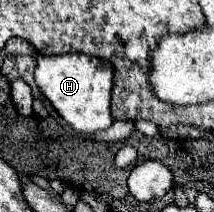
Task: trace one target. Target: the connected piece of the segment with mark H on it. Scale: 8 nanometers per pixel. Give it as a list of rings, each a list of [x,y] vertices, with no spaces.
[[[84,53],[66,55],[40,55],[34,71],[40,93],[52,103],[56,113],[78,133],[90,135],[104,131],[112,125],[110,95],[112,95],[112,65],[106,59],[90,57]]]

